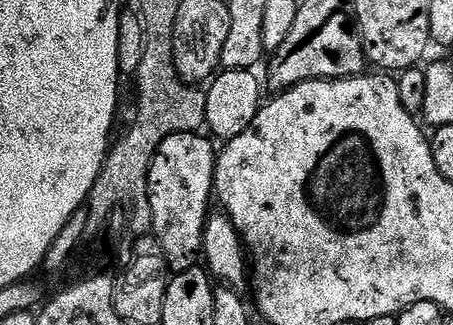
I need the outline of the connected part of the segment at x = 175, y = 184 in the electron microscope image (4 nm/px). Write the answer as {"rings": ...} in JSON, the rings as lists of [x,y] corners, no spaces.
{"rings":[[[199,133],[169,135],[169,139],[157,147],[157,155],[153,155],[147,176],[150,232],[161,243],[167,268],[172,274],[196,268],[200,260],[203,229],[209,216],[207,204],[213,201],[216,160],[216,146],[211,146]]]}

